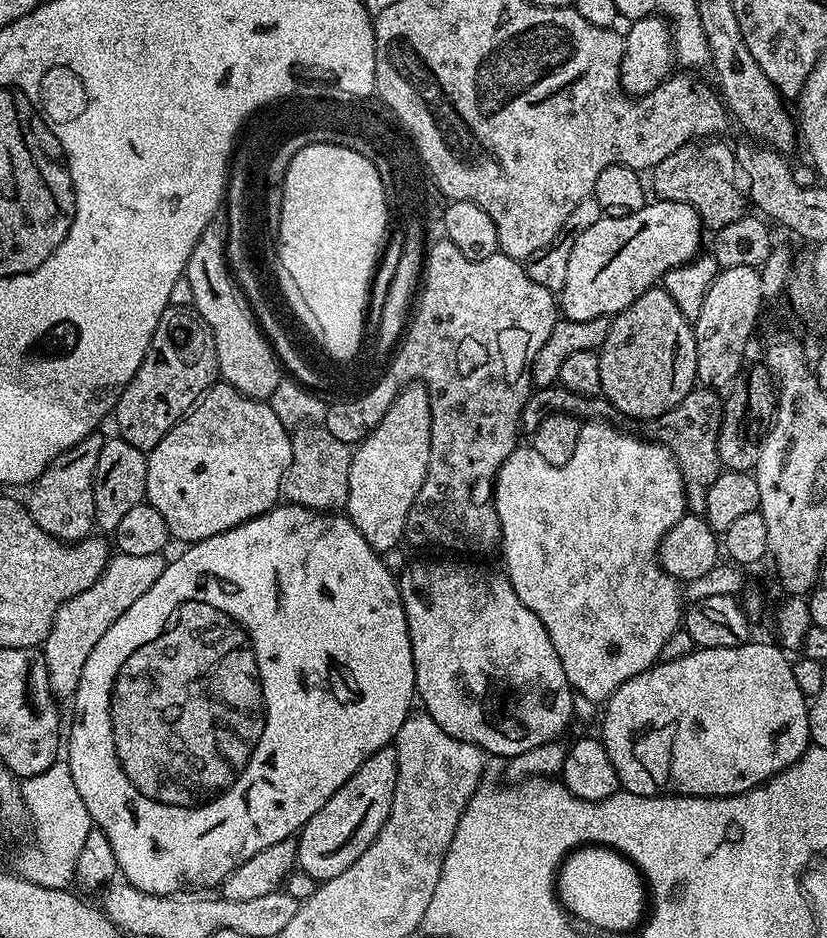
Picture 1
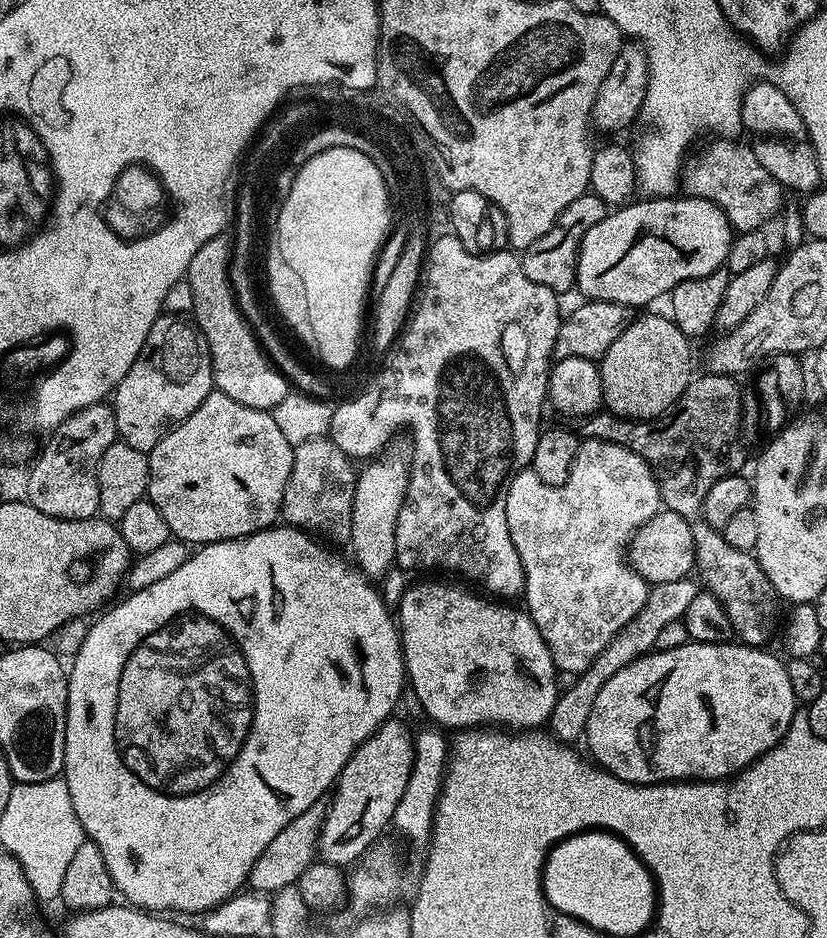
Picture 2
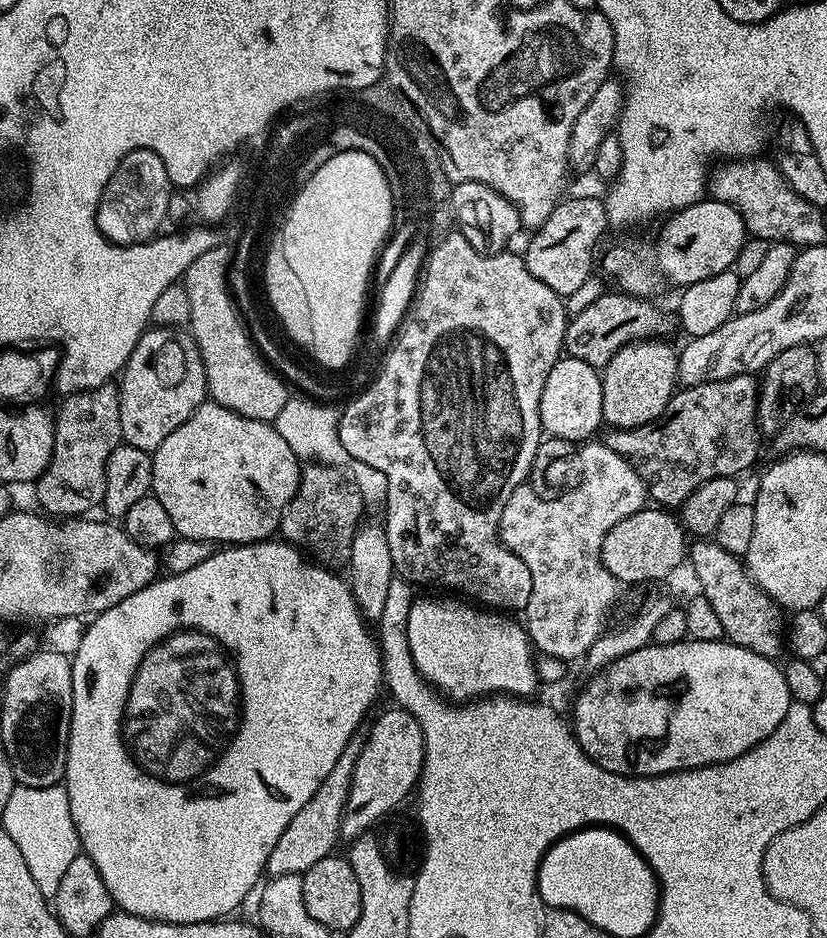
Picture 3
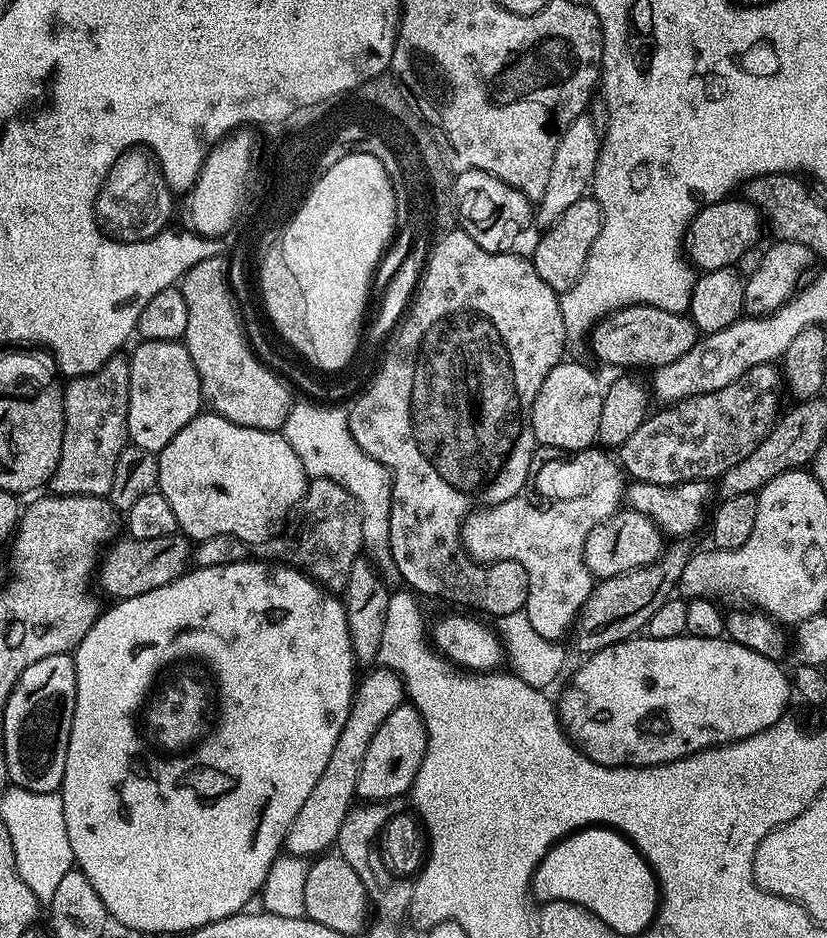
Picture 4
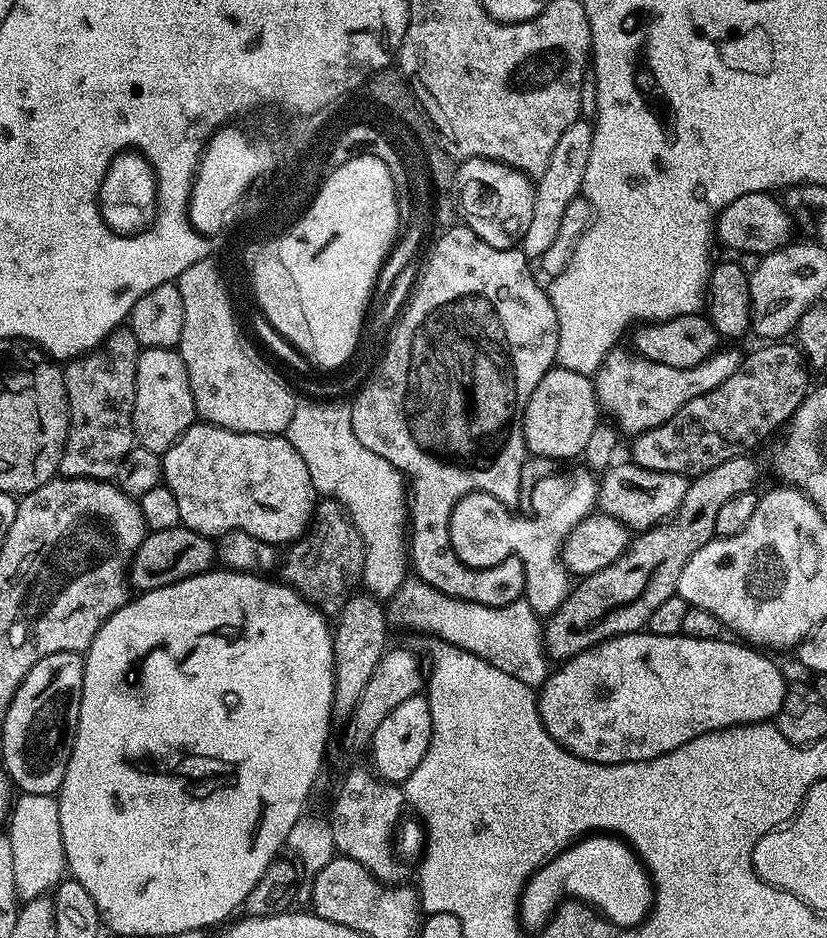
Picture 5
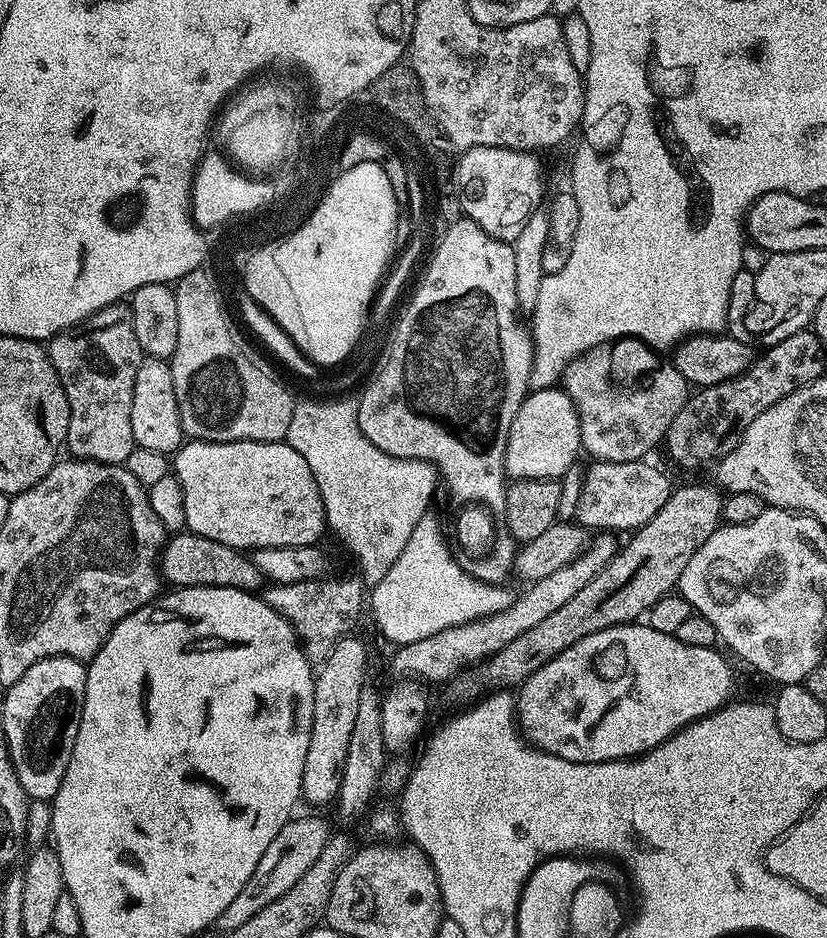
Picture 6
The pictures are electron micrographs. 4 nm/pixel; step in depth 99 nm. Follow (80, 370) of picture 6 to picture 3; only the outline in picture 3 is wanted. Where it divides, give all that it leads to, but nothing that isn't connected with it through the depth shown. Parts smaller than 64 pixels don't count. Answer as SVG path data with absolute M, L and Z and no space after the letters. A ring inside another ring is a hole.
M109 382L63 397L59 402L60 409L54 412L54 450L46 470L35 481L36 500L49 517L80 518L104 502L106 462L122 442L120 393L115 383Z

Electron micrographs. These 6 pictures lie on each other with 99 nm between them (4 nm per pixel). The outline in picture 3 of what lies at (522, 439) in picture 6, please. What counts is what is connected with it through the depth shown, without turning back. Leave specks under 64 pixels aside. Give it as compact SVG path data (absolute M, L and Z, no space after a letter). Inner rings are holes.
M565 355L546 374L546 386L542 386L540 399L540 427L548 436L557 436L565 442L588 442L604 424L602 414L601 373L594 366L578 358Z

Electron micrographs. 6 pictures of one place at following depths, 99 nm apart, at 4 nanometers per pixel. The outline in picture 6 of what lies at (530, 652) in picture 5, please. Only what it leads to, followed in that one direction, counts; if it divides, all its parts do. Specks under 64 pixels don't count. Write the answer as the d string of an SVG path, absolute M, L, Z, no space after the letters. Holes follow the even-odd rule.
M429 514L419 520L406 542L406 547L399 554L398 559L391 566L386 577L373 585L368 600L372 606L372 614L381 634L394 646L418 642L421 638L428 638L431 634L438 634L441 630L452 629L458 625L470 624L476 620L496 616L508 611L518 599L517 592L508 588L505 592L501 585L476 580L468 574L455 560L448 550L439 522Z

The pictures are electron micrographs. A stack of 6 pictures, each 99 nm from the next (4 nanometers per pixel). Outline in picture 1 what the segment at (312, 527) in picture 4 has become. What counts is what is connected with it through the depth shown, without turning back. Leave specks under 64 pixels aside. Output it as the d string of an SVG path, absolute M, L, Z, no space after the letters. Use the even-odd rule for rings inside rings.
M309 426L298 428L291 433L292 453L290 454L290 466L286 466L282 486L281 497L289 504L297 504L302 508L309 508L312 512L339 513L348 507L348 495L350 494L350 462L353 449L346 442L338 442L330 430L322 426Z

